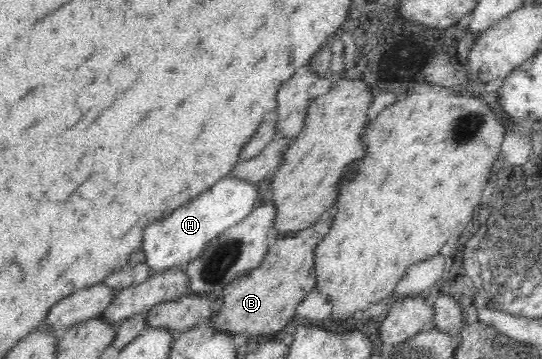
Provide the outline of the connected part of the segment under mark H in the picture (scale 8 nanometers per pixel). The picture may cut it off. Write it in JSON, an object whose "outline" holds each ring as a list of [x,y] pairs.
{"outline":[[[227,175],[213,187],[199,192],[191,201],[172,209],[166,216],[151,220],[142,231],[139,249],[145,255],[148,273],[163,273],[169,268],[184,267],[199,257],[207,244],[230,227],[238,224],[255,207],[259,190],[255,184],[238,181]]]}

